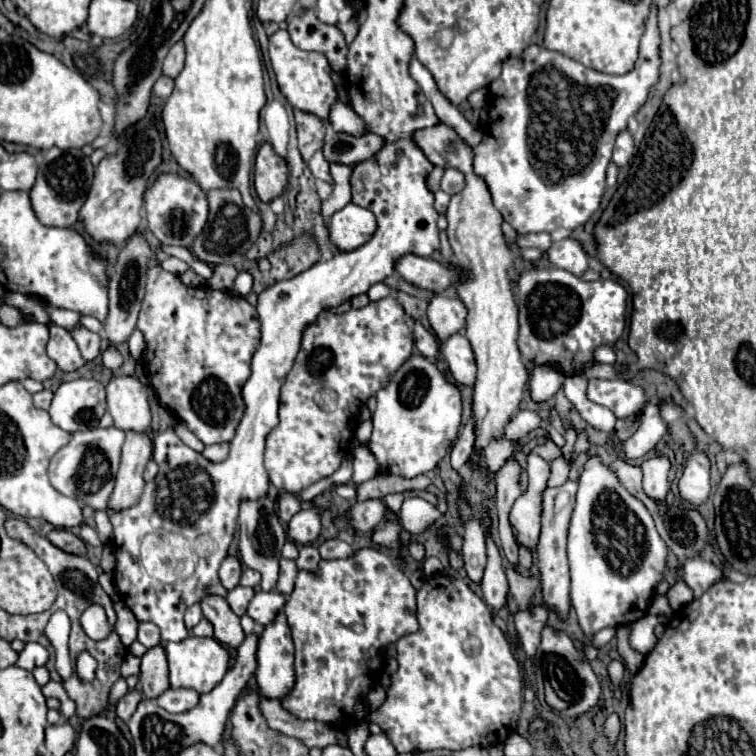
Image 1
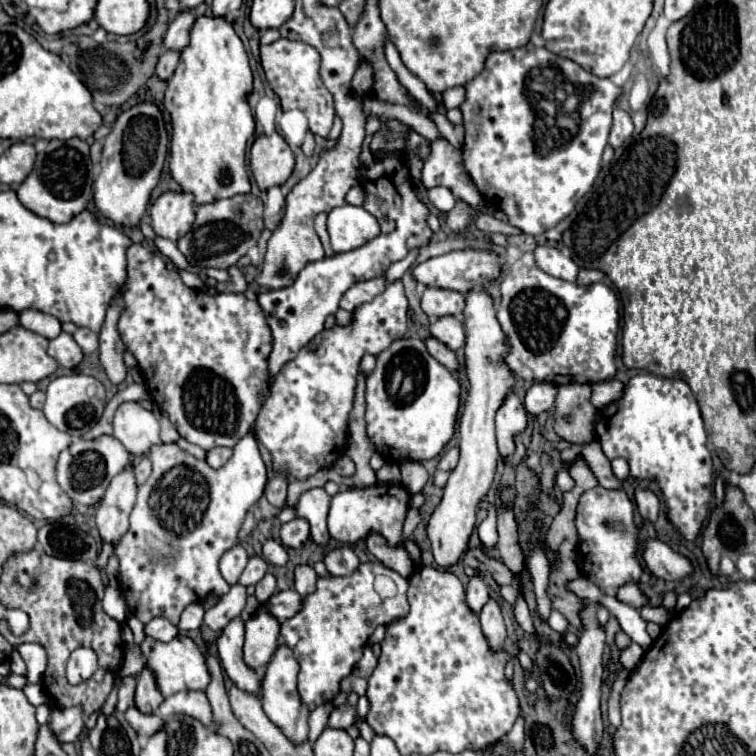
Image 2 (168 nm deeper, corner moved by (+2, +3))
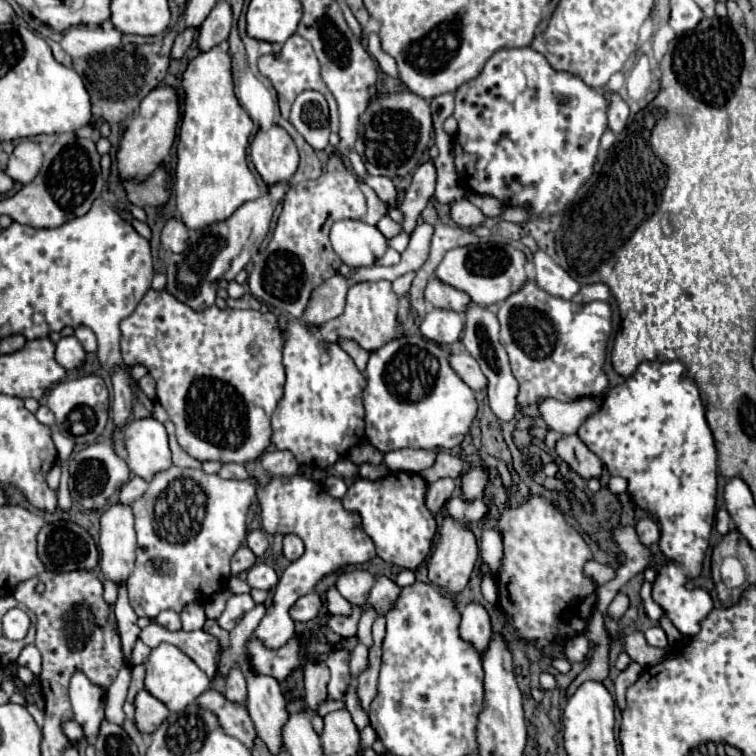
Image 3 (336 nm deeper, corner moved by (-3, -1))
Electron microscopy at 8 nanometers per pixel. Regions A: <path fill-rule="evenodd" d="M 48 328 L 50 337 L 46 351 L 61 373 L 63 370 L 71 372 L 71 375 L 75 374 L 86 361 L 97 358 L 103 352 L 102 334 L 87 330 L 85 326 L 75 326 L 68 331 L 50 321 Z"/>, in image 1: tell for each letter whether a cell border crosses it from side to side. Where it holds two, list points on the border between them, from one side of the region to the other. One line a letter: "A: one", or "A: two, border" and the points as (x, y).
A: two, border (67, 331), (70, 333), (80, 355), (85, 361)

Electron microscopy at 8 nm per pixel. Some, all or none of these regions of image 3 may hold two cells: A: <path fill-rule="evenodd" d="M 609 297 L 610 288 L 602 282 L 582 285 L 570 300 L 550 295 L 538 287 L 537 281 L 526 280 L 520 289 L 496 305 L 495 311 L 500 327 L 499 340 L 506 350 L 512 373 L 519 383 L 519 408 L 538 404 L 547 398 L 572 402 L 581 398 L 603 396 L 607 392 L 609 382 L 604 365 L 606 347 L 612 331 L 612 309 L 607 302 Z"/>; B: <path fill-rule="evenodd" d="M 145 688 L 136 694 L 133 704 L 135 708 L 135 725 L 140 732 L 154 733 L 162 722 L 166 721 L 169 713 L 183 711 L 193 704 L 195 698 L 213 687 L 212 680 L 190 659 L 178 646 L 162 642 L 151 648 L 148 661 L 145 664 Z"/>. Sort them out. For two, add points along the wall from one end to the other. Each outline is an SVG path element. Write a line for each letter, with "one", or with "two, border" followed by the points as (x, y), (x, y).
A: two, border (572, 300), (588, 301), (596, 299), (606, 302)
B: two, border (144, 688), (158, 699), (171, 711)

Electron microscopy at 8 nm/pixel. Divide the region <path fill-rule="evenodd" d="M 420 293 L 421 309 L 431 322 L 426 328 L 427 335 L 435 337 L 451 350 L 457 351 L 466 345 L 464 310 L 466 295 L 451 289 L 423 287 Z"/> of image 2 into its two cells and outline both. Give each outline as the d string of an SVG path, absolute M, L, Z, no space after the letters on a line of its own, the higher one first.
M423 287L422 290L425 293L420 293L420 306L431 321L444 316L463 318L466 295L437 287Z
M444 316L434 319L426 328L427 335L435 337L451 350L457 351L466 345L464 320L460 317Z

